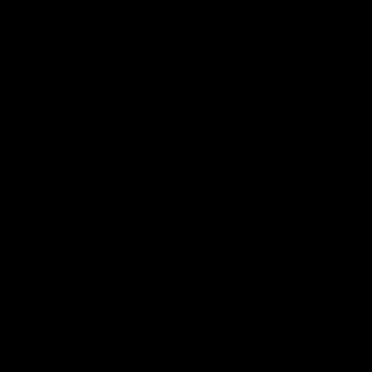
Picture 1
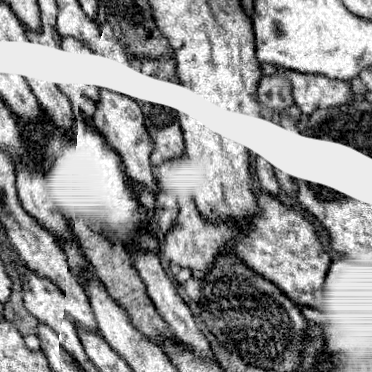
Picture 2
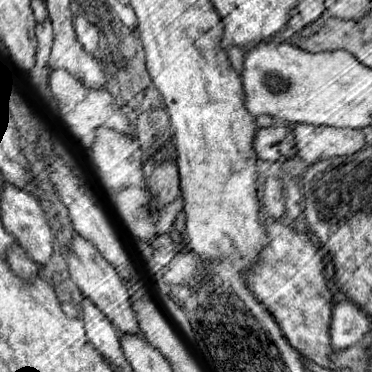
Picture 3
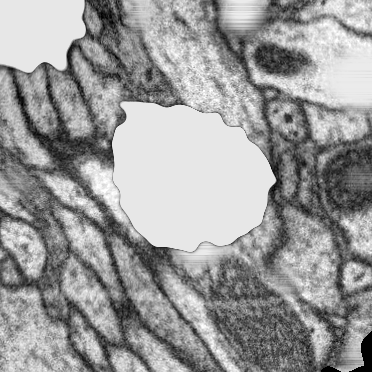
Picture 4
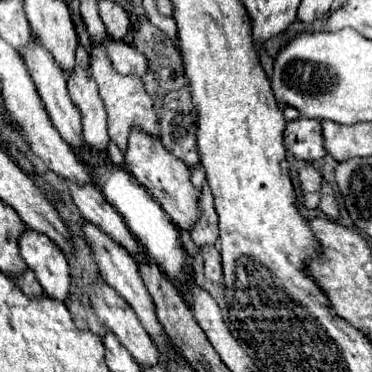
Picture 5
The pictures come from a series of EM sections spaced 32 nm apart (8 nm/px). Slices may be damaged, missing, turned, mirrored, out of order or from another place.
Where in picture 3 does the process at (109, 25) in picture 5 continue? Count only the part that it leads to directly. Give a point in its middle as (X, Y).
(86, 34)

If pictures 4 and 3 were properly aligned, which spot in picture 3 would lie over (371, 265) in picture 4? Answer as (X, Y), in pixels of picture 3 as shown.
(366, 305)

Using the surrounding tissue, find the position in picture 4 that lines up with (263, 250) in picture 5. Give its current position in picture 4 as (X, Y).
(244, 246)

